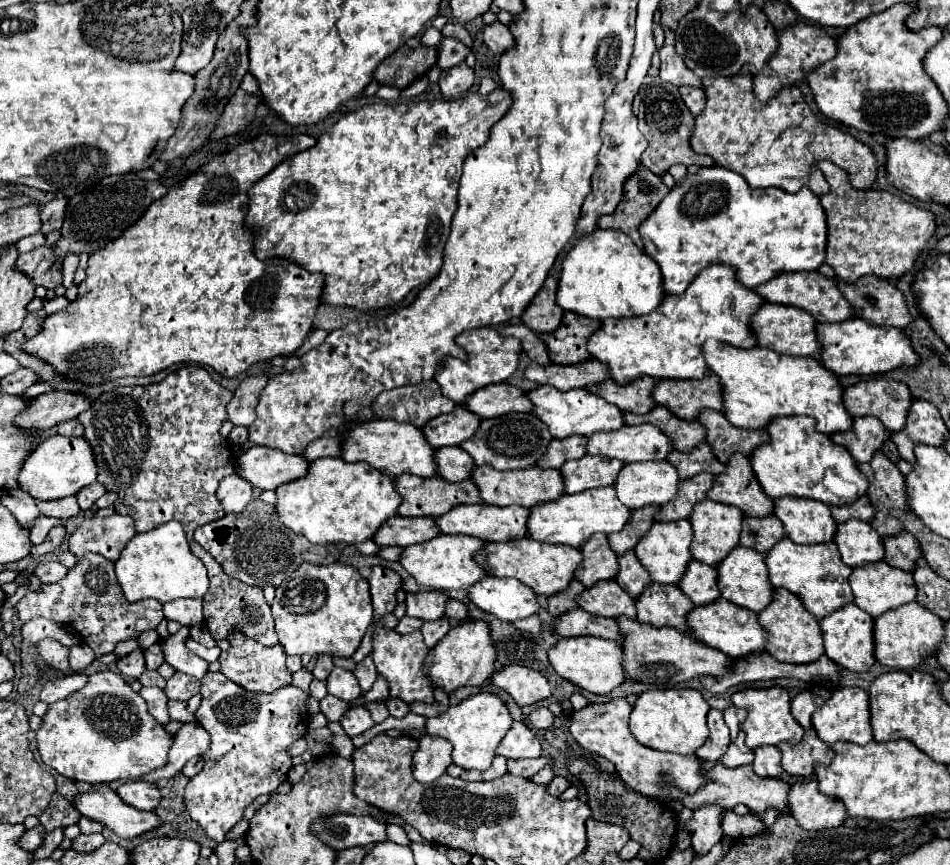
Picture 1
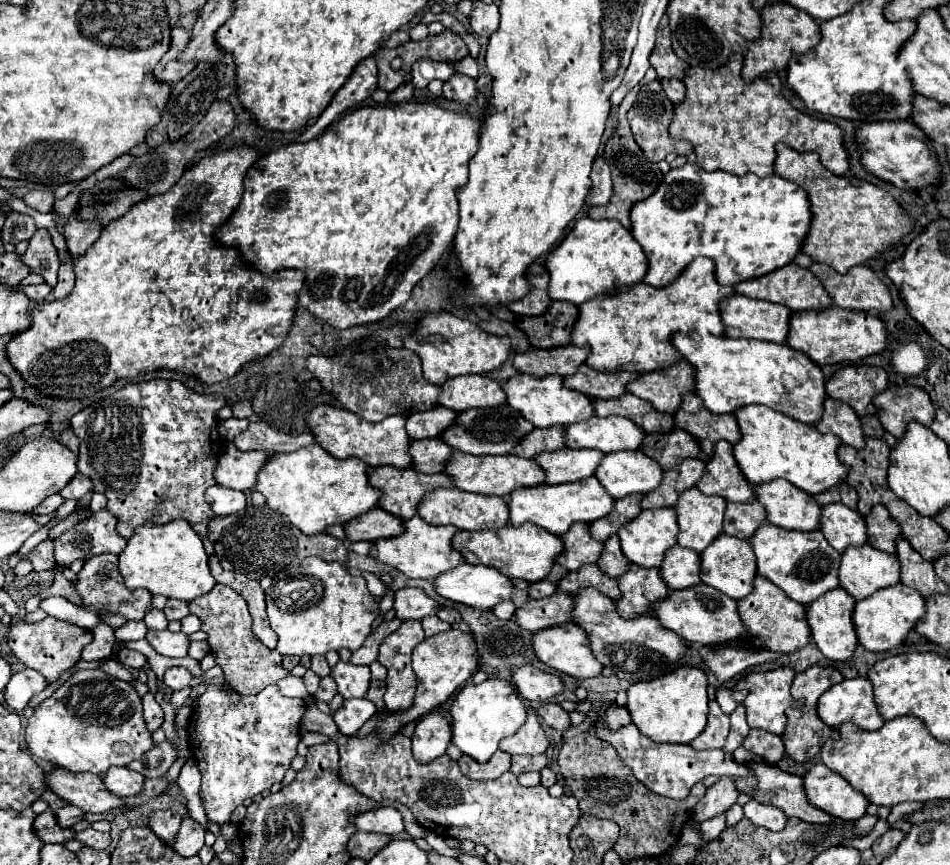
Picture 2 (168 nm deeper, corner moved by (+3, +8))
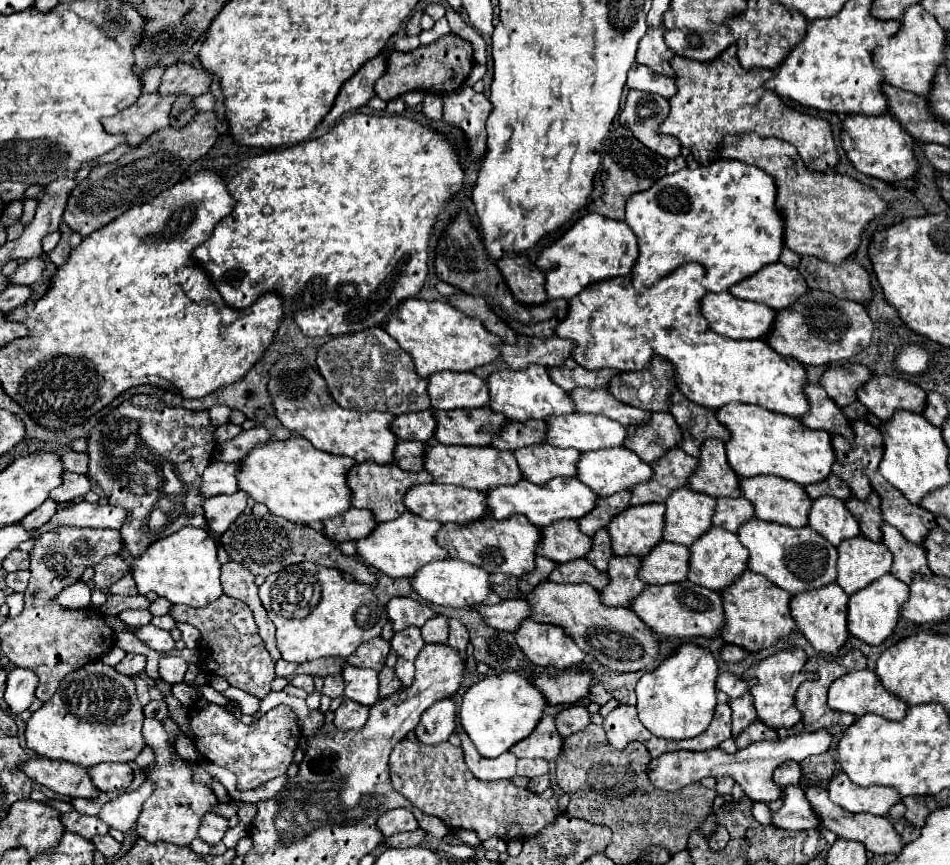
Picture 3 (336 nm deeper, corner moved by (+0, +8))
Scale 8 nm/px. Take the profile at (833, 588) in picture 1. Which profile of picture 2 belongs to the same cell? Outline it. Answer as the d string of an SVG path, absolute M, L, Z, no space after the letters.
M765 523L761 525L761 529L757 529L757 533L753 533L749 543L757 557L757 573L773 581L793 601L799 601L801 605L809 605L811 601L819 599L833 587L839 587L837 571L841 553L827 543L827 539L819 529L803 533L803 531L787 531L771 523Z

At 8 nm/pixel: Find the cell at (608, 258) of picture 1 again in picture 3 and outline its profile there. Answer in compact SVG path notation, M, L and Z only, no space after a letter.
M598 213L580 217L560 239L542 249L536 265L546 275L548 299L572 299L584 291L586 285L612 277L630 275L638 259L638 239L624 221L606 219Z

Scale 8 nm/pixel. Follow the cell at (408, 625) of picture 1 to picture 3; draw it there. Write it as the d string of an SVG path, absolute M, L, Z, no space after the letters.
M376 637L376 639L360 645L360 649L356 649L356 651L358 651L358 655L354 653L352 657L358 657L358 665L366 665L370 669L380 671L386 663L388 653L390 653L390 643L382 637Z

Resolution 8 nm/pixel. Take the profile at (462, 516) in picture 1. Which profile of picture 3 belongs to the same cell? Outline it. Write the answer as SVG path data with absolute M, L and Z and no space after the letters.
M430 483L430 485L416 485L408 495L404 497L404 505L408 511L420 515L422 519L434 519L440 523L472 523L488 515L488 503L486 503L486 493L476 491L476 489L466 489L466 487L454 487L454 485L440 485L440 483Z

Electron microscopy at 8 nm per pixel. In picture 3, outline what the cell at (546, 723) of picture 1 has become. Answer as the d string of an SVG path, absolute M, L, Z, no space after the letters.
M570 705L570 707L562 709L560 713L556 713L554 719L556 719L558 733L566 739L568 735L584 729L590 723L590 713L582 705Z

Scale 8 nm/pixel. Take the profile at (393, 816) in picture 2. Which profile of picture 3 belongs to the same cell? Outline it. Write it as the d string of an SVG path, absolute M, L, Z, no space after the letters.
M392 809L392 811L384 813L384 815L380 815L376 825L378 825L378 829L382 831L384 837L390 837L390 835L402 833L402 831L418 829L418 823L416 823L410 809Z

